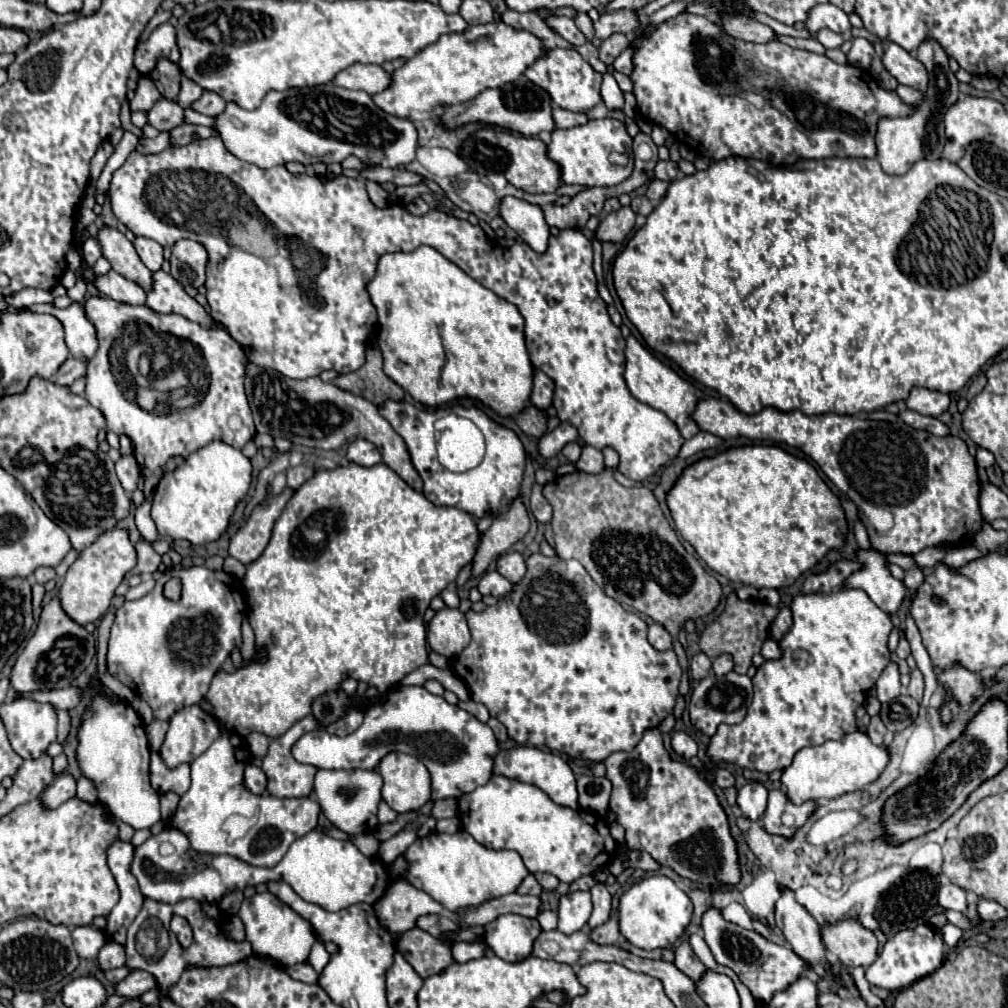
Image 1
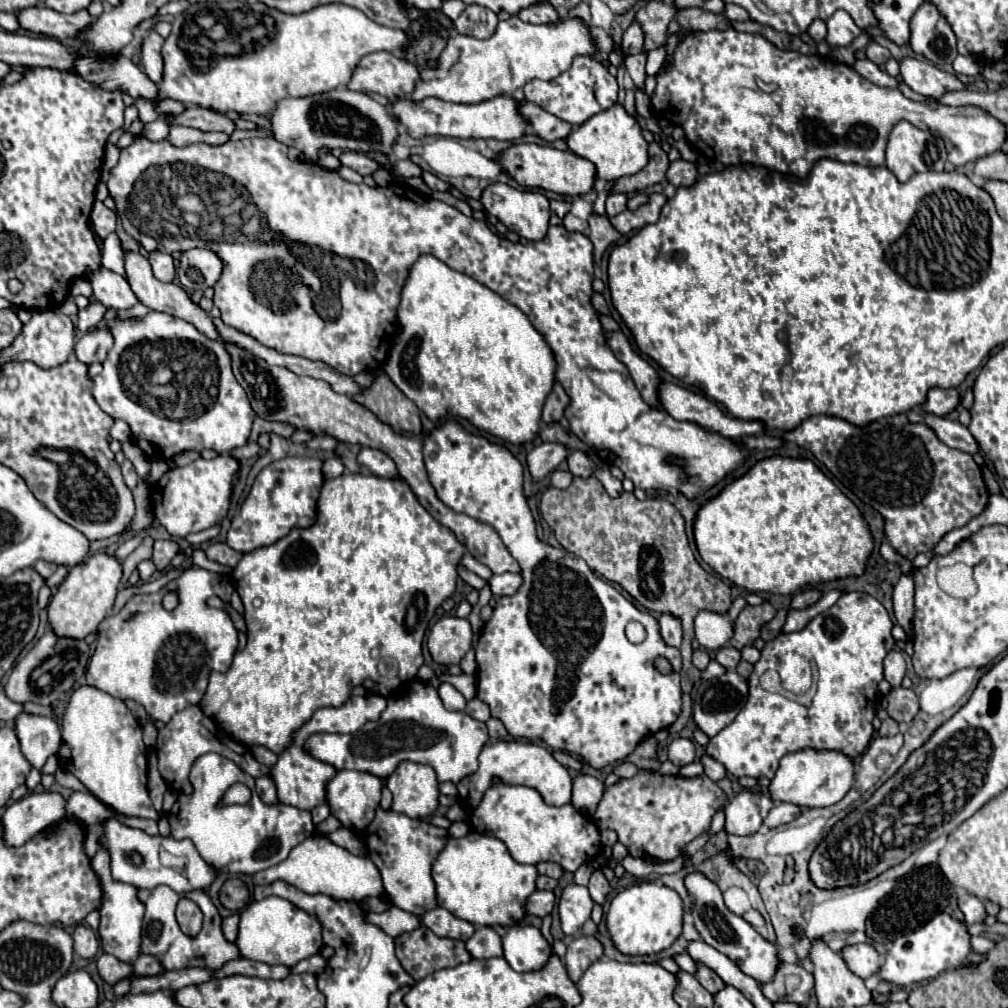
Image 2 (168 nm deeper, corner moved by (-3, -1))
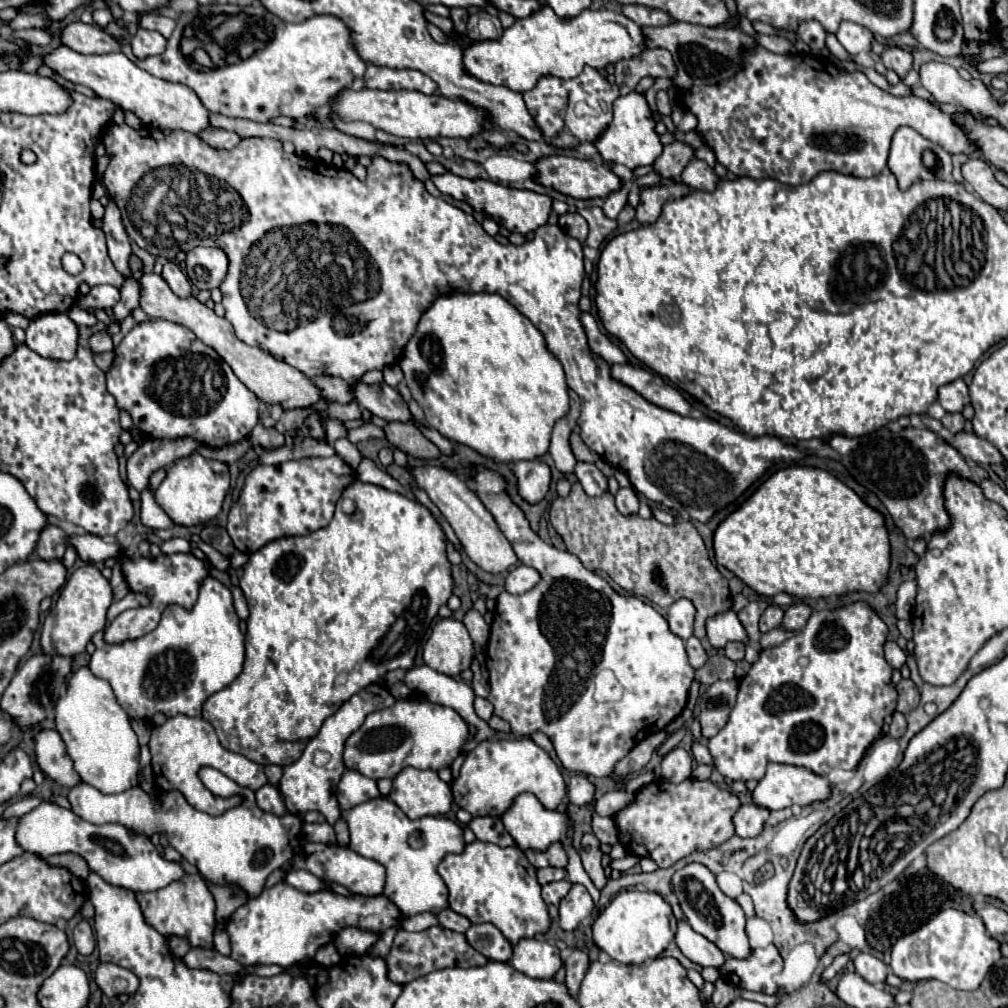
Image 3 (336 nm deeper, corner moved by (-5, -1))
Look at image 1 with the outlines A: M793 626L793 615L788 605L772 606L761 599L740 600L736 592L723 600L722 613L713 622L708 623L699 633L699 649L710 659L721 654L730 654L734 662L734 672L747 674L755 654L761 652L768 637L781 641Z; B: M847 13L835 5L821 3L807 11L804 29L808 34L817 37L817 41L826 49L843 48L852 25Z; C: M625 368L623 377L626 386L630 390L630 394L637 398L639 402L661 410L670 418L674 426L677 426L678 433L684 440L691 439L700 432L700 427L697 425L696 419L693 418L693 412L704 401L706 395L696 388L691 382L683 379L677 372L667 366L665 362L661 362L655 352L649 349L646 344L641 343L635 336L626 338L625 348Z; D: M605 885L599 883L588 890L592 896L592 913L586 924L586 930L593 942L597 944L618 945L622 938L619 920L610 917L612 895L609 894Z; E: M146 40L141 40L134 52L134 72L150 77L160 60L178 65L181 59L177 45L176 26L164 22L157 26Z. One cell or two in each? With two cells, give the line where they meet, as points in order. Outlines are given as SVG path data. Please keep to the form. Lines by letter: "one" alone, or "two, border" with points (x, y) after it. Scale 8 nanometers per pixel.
A: two, border (780, 606), (769, 626), (769, 636)
B: two, border (816, 36), (823, 28), (838, 31), (846, 36)
C: one
D: two, border (610, 917), (607, 921), (588, 931)
E: one

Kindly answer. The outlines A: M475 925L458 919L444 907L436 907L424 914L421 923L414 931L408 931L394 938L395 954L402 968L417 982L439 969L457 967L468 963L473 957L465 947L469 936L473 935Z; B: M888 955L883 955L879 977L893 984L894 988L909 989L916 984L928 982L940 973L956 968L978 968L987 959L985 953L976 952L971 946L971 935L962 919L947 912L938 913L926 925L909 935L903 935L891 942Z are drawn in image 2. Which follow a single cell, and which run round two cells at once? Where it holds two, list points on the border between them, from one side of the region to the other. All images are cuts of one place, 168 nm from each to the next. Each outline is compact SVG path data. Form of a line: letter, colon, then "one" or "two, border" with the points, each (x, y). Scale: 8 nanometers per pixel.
A: two, border (421, 923), (439, 936), (460, 938), (464, 942)
B: one

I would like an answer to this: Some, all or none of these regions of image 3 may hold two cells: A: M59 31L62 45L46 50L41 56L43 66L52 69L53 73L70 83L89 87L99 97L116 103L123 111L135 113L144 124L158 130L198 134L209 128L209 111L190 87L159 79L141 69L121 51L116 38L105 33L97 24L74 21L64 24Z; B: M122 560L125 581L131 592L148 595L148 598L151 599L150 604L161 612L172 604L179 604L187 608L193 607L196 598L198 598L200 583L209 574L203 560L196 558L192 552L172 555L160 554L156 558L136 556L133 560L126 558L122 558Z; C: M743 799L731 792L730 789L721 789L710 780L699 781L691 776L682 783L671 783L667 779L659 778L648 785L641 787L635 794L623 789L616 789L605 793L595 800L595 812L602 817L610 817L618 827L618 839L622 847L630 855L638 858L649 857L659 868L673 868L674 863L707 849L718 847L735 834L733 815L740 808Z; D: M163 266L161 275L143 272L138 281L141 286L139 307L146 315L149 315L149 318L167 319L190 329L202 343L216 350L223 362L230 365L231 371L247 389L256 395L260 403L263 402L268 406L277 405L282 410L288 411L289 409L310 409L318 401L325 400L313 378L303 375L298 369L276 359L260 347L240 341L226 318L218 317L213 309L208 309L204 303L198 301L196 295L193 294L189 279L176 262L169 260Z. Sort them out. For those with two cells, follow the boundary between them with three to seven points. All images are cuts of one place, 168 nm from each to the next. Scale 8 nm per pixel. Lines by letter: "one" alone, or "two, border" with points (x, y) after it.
A: two, border (62, 44), (84, 54), (108, 53), (120, 50)
B: one
C: two, border (634, 794), (630, 802), (619, 808), (610, 817)
D: two, border (161, 275), (161, 278), (173, 292), (180, 296), (192, 294)

